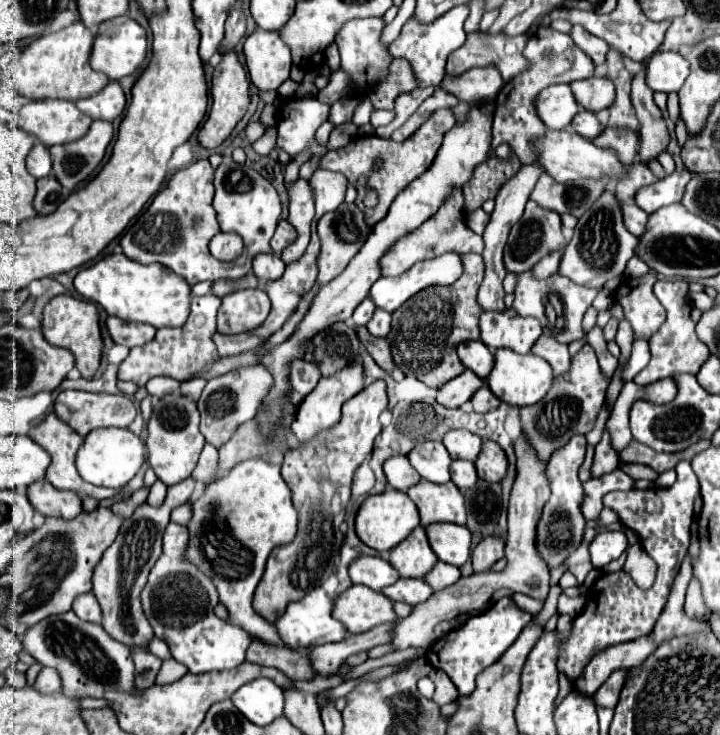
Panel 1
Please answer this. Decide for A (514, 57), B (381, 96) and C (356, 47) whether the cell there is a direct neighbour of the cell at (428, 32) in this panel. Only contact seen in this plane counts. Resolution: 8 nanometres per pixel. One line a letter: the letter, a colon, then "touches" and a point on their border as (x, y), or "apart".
A: touches (452, 52)
B: touches (410, 67)
C: touches (389, 53)

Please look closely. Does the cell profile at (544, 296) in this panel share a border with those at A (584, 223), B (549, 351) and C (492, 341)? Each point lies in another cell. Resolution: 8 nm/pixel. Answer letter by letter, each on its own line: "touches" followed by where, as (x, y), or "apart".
A: touches (576, 282)
B: touches (555, 339)
C: touches (529, 316)

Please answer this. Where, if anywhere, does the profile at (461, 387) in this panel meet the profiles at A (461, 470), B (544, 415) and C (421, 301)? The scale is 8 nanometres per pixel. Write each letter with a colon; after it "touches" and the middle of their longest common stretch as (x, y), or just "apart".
A: apart
B: apart
C: touches (452, 378)

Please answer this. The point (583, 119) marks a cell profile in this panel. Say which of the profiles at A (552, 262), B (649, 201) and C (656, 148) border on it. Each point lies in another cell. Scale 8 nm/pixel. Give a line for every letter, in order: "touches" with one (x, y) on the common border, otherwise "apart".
A: apart
B: apart
C: apart

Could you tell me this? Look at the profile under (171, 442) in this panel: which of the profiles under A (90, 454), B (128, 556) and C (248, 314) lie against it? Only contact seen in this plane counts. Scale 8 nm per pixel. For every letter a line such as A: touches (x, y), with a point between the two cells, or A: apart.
A: touches (146, 450)
B: touches (179, 482)
C: apart

